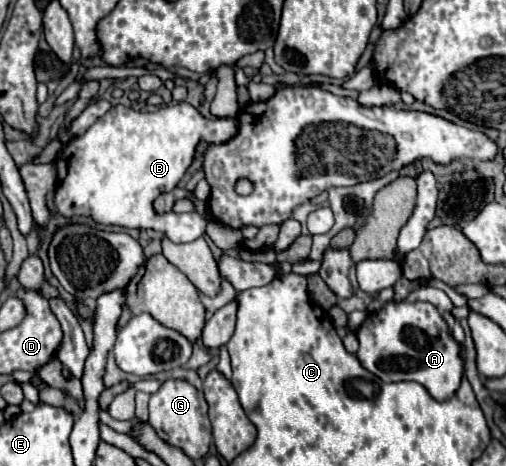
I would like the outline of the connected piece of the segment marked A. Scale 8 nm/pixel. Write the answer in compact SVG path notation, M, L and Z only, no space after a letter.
M391 301L383 309L369 313L357 331L361 365L377 375L381 381L415 381L421 383L435 401L449 399L461 383L463 359L459 357L459 343L447 329L447 323L431 303Z

